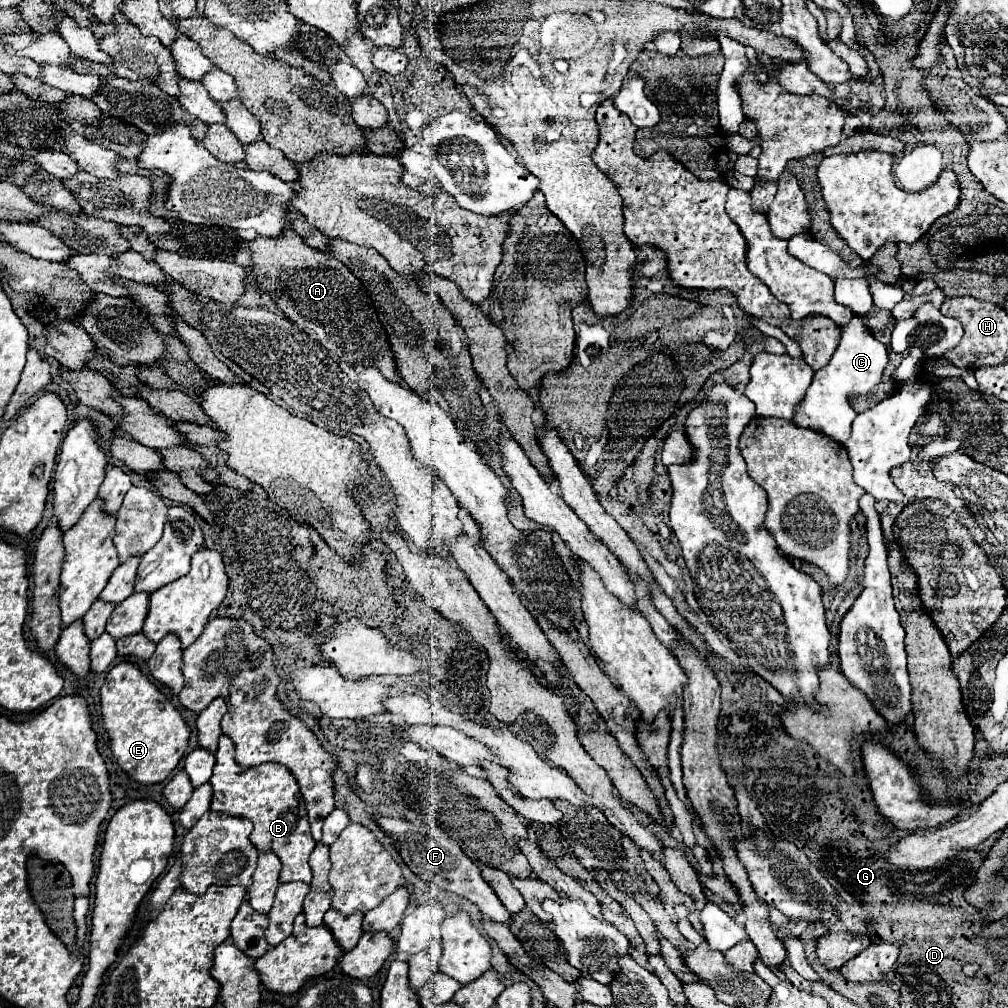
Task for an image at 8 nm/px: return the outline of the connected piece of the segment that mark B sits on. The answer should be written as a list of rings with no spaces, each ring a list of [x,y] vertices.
[[[222,735],[216,751],[216,767],[210,785],[214,791],[212,811],[250,819],[254,825],[254,831],[250,835],[252,845],[256,845],[258,851],[272,851],[278,855],[278,859],[282,861],[280,883],[302,881],[310,885],[312,871],[308,865],[308,857],[316,843],[310,835],[304,799],[300,797],[292,773],[288,773],[284,765],[272,765],[272,763],[258,765],[256,769],[240,769],[240,765],[236,765],[234,759],[234,745],[230,737]]]

